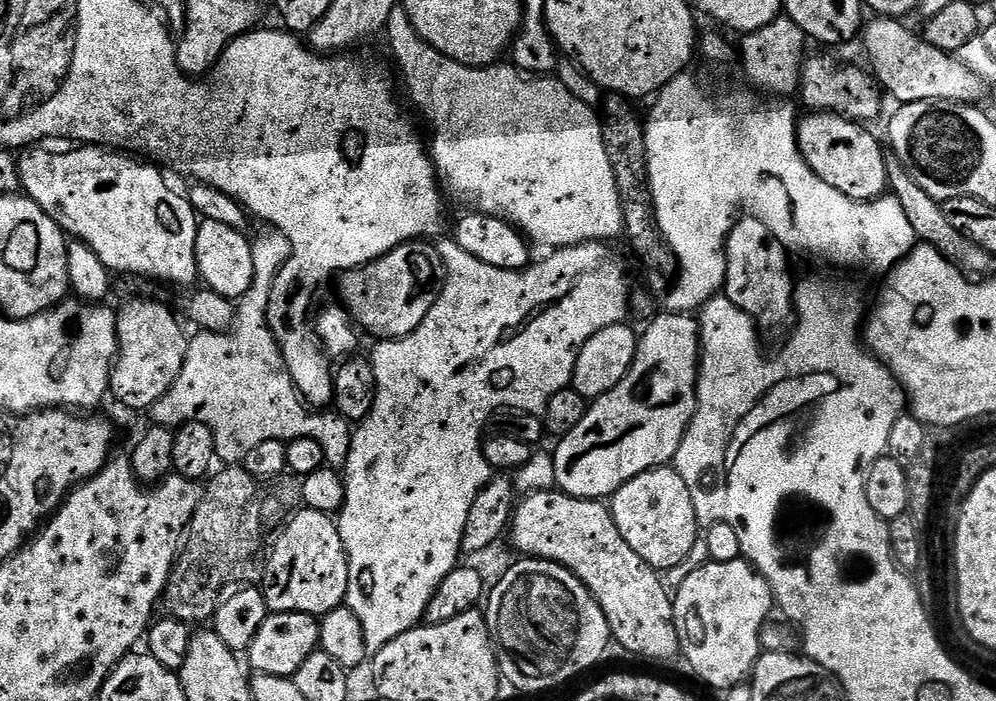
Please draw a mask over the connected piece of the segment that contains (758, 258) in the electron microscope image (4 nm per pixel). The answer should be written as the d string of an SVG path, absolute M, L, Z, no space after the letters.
M745 215L728 228L726 250L726 278L722 289L734 306L747 312L756 321L757 329L772 332L787 322L794 312L792 272L788 269L789 249L775 240L765 224Z

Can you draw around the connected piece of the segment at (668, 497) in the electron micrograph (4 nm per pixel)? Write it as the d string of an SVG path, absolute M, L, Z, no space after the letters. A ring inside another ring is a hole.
M675 467L638 474L638 478L626 482L610 497L610 507L622 538L630 542L630 550L657 570L678 566L690 554L698 537L694 498L690 498L690 490L686 490L686 482L682 482Z

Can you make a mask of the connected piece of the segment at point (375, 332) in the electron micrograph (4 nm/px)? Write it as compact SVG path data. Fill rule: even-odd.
M412 240L363 268L343 273L339 277L343 307L363 331L365 328L375 338L400 340L418 330L422 318L430 314L442 287L441 268L440 249L435 243Z

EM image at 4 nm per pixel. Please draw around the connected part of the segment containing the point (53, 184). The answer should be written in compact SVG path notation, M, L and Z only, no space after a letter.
M99 146L73 148L76 148L73 152L21 151L18 167L23 195L29 196L72 240L80 240L90 246L90 250L102 258L109 273L129 272L132 276L149 276L164 284L197 283L200 274L196 265L198 217L190 206L187 195L180 193L179 196L160 177L161 169L151 163Z

